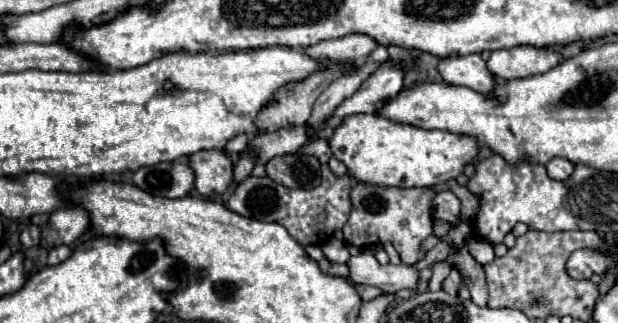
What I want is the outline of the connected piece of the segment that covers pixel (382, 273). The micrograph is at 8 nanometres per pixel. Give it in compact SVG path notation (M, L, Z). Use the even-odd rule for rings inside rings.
M359 253L349 259L351 279L361 285L381 287L385 293L397 293L401 289L415 289L419 285L419 269L413 265L381 265L373 253Z

